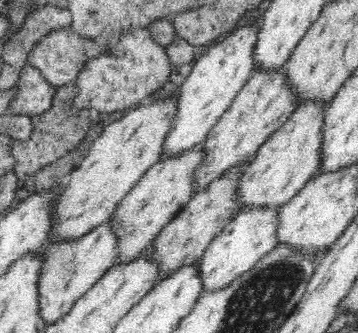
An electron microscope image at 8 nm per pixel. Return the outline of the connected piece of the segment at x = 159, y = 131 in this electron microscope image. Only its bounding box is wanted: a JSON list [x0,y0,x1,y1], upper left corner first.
[47,96,177,244]

